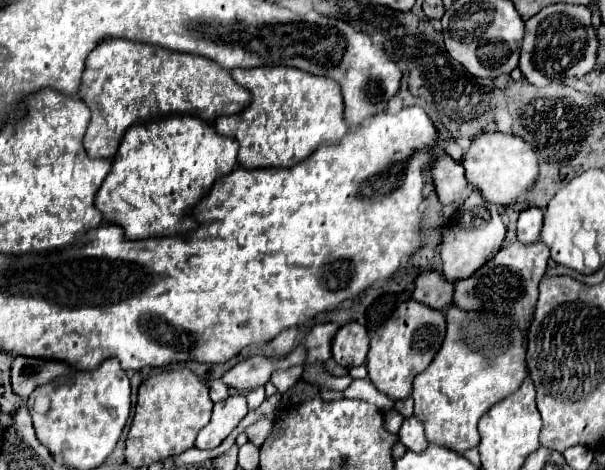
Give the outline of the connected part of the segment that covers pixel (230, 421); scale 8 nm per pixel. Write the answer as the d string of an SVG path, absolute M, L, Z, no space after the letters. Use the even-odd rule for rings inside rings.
M236 394L226 398L224 402L214 404L212 420L200 430L194 446L202 450L212 450L220 446L220 442L242 422L246 414L248 414L248 404L244 394Z

